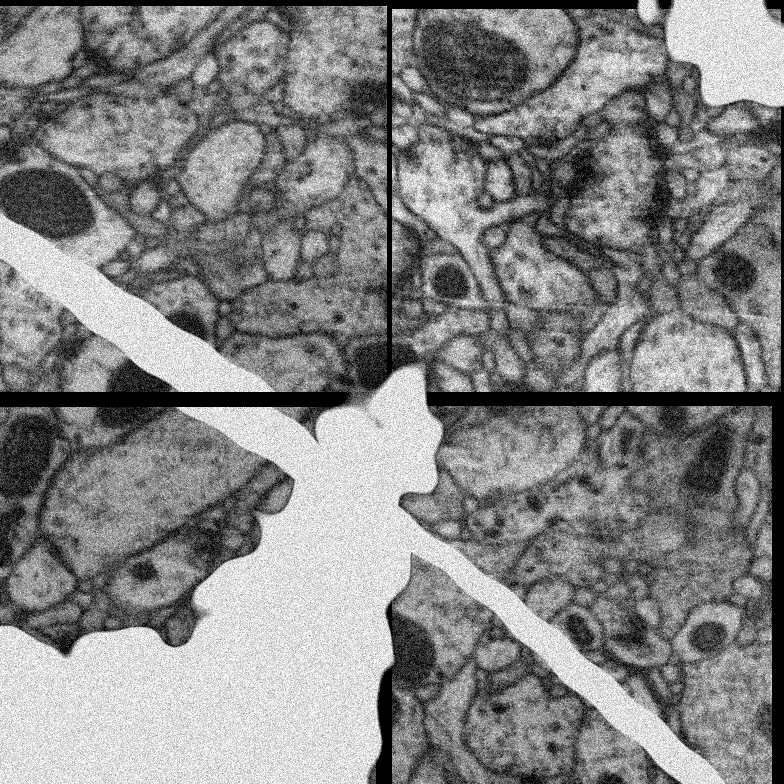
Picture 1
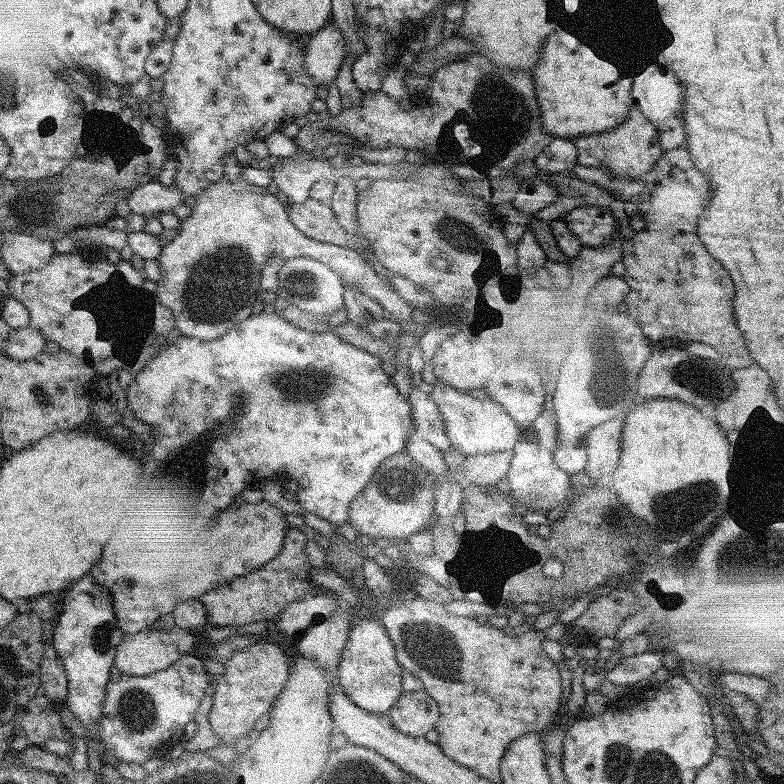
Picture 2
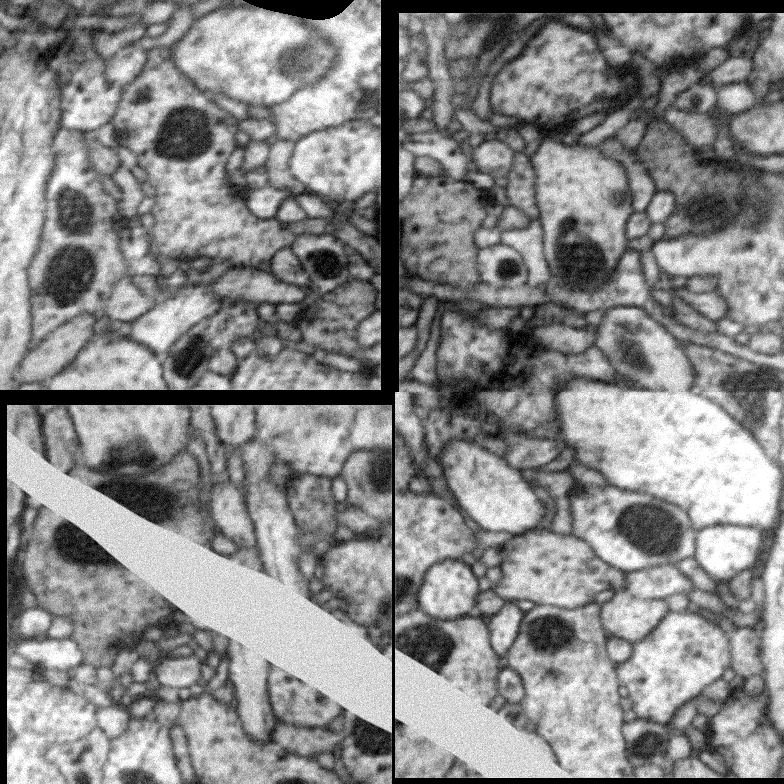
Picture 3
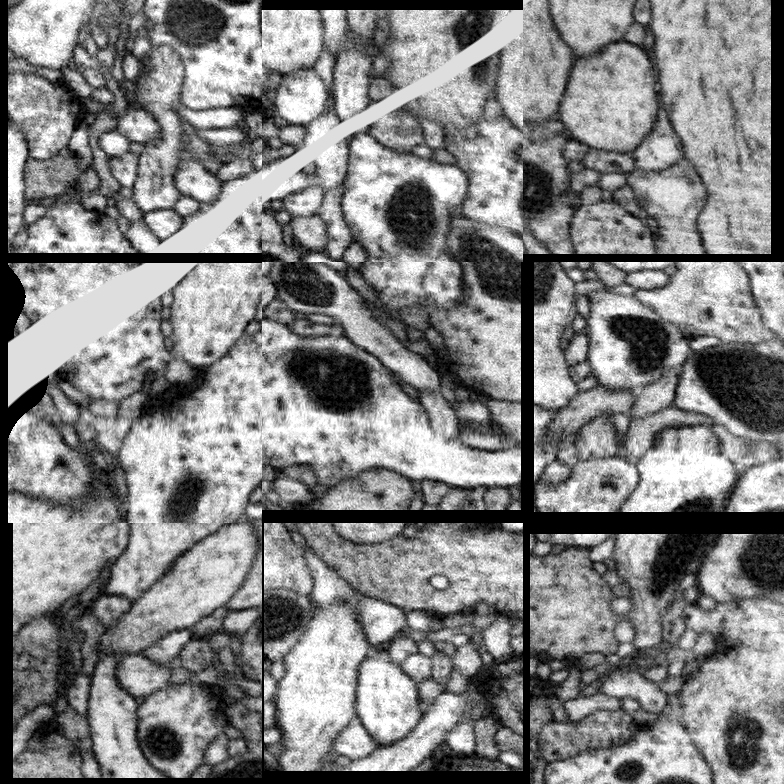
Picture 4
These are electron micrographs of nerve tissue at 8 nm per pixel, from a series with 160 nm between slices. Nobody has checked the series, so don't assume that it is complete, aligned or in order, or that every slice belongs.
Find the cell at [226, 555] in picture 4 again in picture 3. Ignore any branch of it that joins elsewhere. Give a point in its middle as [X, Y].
[488, 491]

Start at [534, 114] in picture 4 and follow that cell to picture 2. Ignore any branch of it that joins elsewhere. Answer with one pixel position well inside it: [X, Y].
[506, 20]

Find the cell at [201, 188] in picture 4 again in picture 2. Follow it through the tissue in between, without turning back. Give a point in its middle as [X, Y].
[152, 198]

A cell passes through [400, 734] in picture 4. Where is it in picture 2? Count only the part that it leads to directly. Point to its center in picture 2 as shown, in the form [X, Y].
[370, 676]

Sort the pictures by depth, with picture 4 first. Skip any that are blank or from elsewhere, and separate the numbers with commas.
4, 2, 3, 1

